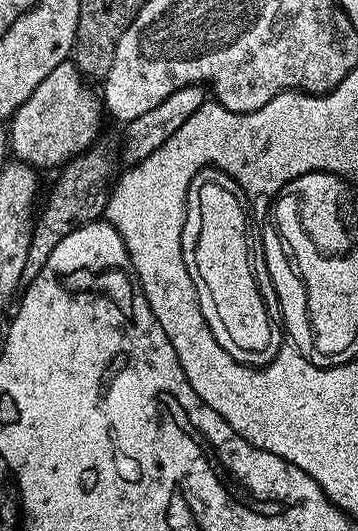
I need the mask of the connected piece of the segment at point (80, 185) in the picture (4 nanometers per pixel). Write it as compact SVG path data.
M93 145L83 154L76 155L71 162L65 162L59 171L60 179L53 184L52 191L44 202L44 211L41 212L40 219L38 214L31 227L32 239L26 252L26 268L22 268L21 283L27 284L35 280L42 264L50 260L50 252L54 252L54 248L58 248L60 241L70 236L70 232L97 221L107 211L110 187L117 173L118 154L110 147L100 145Z

